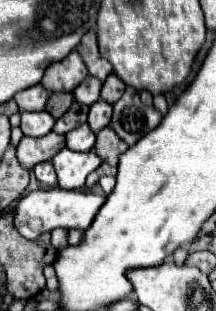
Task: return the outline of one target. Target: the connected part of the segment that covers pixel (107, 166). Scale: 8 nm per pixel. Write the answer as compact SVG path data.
M106 126L106 128L100 130L100 132L96 132L94 152L96 152L104 162L100 164L98 170L94 170L94 172L88 176L86 188L92 188L102 174L116 174L118 158L120 158L122 152L126 152L126 148L128 148L128 144L126 144L122 138L118 138L118 134L116 134L110 126Z

